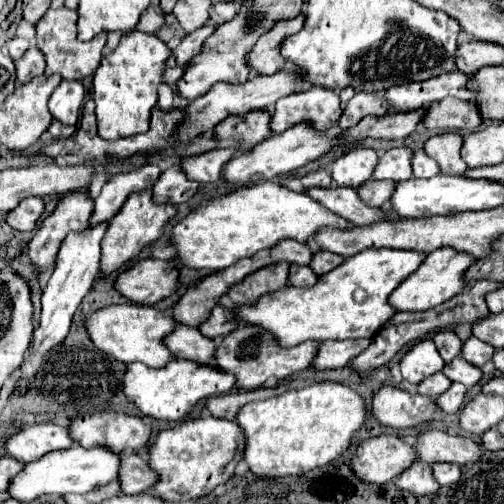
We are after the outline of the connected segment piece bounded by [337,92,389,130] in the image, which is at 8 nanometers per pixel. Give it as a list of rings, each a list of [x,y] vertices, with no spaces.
[[[357,92],[349,104],[343,110],[343,116],[339,118],[339,128],[351,128],[355,126],[361,118],[373,114],[373,116],[383,116],[387,110],[387,104],[383,104],[383,96],[375,96],[375,94],[367,94],[367,92]]]

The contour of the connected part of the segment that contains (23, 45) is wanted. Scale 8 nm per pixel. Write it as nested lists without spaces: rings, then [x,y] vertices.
[[[13,38],[13,40],[9,40],[5,46],[7,46],[9,56],[11,56],[13,60],[19,60],[19,58],[27,52],[29,40],[25,40],[25,38]]]

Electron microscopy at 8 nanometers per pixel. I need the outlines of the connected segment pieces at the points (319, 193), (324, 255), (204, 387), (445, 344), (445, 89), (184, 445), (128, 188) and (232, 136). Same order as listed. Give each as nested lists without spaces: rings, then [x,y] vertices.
[[[339,186],[311,188],[311,190],[307,190],[307,194],[315,200],[323,202],[323,206],[329,208],[331,212],[343,216],[349,222],[355,222],[357,226],[391,220],[391,216],[387,212],[383,212],[381,208],[369,208],[359,198],[357,188],[339,188]]]
[[[317,250],[315,256],[309,262],[309,268],[317,276],[323,276],[323,274],[331,272],[333,268],[337,268],[341,262],[343,262],[343,256],[339,256],[339,254],[333,254],[333,252],[327,252],[327,250]]]
[[[175,358],[165,368],[149,368],[141,362],[133,362],[133,364],[129,364],[123,384],[125,384],[127,398],[137,404],[137,408],[143,412],[143,416],[179,422],[185,416],[189,416],[189,412],[201,400],[227,394],[233,390],[233,386],[237,382],[235,382],[235,376],[231,376],[219,368]]]
[[[453,330],[435,332],[433,342],[437,344],[437,350],[445,362],[451,362],[453,358],[457,358],[461,354],[461,348],[463,348],[463,342],[459,340],[459,336]]]
[[[459,70],[445,72],[445,74],[439,74],[429,80],[389,88],[385,92],[389,108],[393,112],[419,110],[421,106],[439,102],[445,96],[453,96],[459,100],[473,100],[471,92],[467,92],[467,74],[463,74]]]
[[[195,418],[177,424],[175,428],[163,430],[157,442],[149,450],[149,464],[159,472],[159,484],[155,484],[153,494],[163,496],[167,502],[183,502],[207,496],[215,486],[225,484],[225,468],[233,462],[237,464],[245,452],[245,434],[237,422],[227,422],[221,418]]]
[[[155,164],[111,176],[109,182],[101,188],[101,194],[95,198],[95,210],[91,214],[89,224],[97,226],[101,222],[109,222],[133,192],[151,188],[157,182],[157,178],[159,178],[159,168]]]
[[[261,110],[249,112],[247,116],[229,116],[227,120],[223,120],[223,124],[215,126],[213,136],[217,140],[243,142],[245,148],[241,148],[241,150],[253,150],[259,142],[263,142],[265,138],[271,136],[269,120],[271,120],[271,116]]]

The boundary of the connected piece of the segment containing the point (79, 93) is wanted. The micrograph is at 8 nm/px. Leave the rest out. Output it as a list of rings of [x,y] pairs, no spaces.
[[[63,80],[49,98],[49,112],[63,124],[77,124],[83,102],[83,86],[77,80]]]

